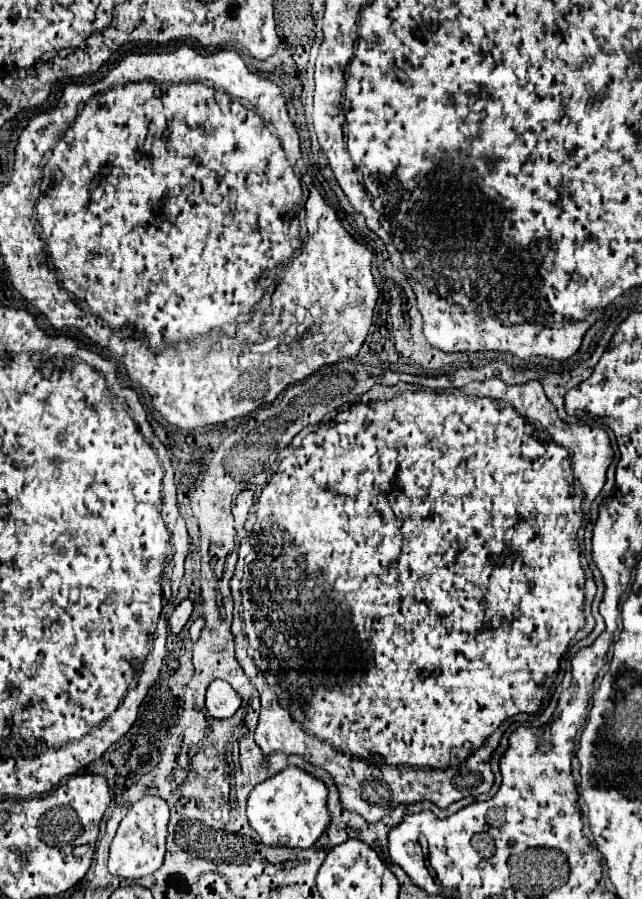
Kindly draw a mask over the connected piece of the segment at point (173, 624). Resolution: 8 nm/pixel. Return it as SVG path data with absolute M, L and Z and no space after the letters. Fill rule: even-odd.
M184 599L184 601L172 611L172 615L170 615L170 619L168 619L170 631L172 631L174 635L178 635L178 633L184 629L184 625L188 623L190 615L192 615L192 601L190 601L190 599Z

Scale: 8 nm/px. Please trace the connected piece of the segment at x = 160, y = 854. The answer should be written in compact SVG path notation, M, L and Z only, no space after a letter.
M144 797L136 801L128 815L122 819L116 837L112 839L108 871L120 879L140 879L154 873L164 861L166 823L168 823L166 801L162 801L160 797Z

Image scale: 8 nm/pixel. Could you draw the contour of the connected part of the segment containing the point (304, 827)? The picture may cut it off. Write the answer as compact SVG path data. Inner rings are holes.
M288 767L272 779L256 785L248 795L248 821L268 847L312 847L326 825L330 823L326 811L326 787L322 781L310 777L298 767Z

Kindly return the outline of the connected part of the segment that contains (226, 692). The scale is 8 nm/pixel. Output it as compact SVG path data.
M212 681L206 691L206 709L216 719L226 719L236 713L240 707L238 693L226 681Z

